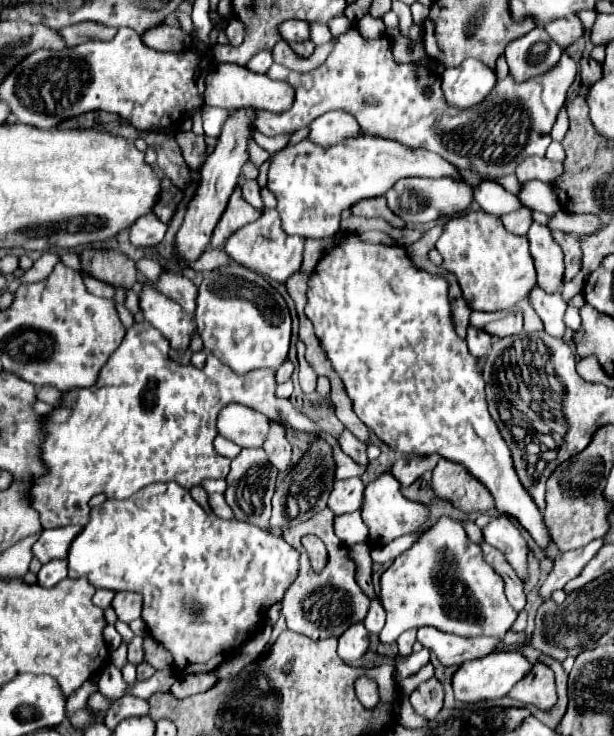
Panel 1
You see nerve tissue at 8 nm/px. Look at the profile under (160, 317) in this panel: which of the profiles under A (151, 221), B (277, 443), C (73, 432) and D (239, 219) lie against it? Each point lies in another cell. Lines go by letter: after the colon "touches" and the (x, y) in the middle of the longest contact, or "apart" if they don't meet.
A: apart
B: apart
C: touches (159, 332)
D: apart

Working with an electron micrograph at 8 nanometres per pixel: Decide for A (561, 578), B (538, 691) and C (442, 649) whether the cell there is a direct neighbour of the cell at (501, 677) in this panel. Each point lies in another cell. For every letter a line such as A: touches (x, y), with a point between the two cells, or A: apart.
A: apart
B: touches (521, 678)
C: touches (477, 655)

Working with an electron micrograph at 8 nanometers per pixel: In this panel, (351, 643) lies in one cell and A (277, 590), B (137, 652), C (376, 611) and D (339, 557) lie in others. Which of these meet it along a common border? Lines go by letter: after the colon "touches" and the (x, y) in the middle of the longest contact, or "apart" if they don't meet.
A: apart
B: apart
C: touches (366, 628)
D: touches (349, 627)

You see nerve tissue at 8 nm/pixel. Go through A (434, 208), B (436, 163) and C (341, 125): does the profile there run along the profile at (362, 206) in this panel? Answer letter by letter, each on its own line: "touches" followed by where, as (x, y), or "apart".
A: touches (393, 212)
B: touches (366, 198)
C: apart

